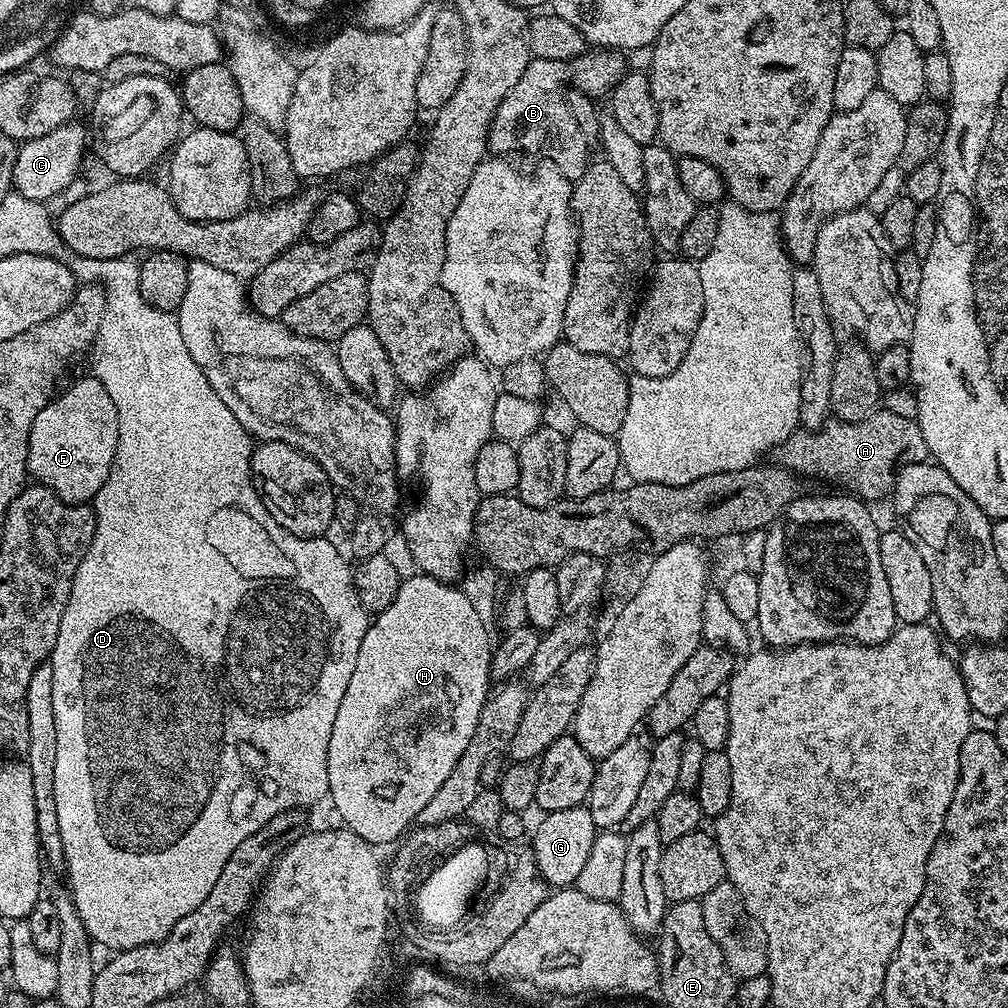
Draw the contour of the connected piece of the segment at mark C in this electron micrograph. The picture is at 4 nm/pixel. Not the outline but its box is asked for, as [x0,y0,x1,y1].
[12,123,86,202]

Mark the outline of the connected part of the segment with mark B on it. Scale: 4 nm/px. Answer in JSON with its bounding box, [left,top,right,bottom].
[488,50,626,181]

